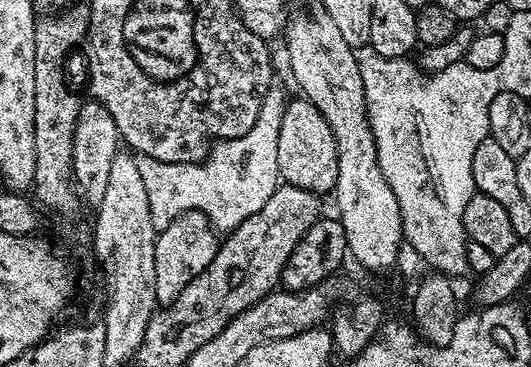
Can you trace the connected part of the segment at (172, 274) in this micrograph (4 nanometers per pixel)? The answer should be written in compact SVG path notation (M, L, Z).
M184 211L177 219L170 221L170 225L157 234L154 245L154 293L157 304L173 303L178 293L182 293L182 289L186 289L186 285L190 285L198 273L208 268L210 261L214 261L217 246L217 232L202 212Z

